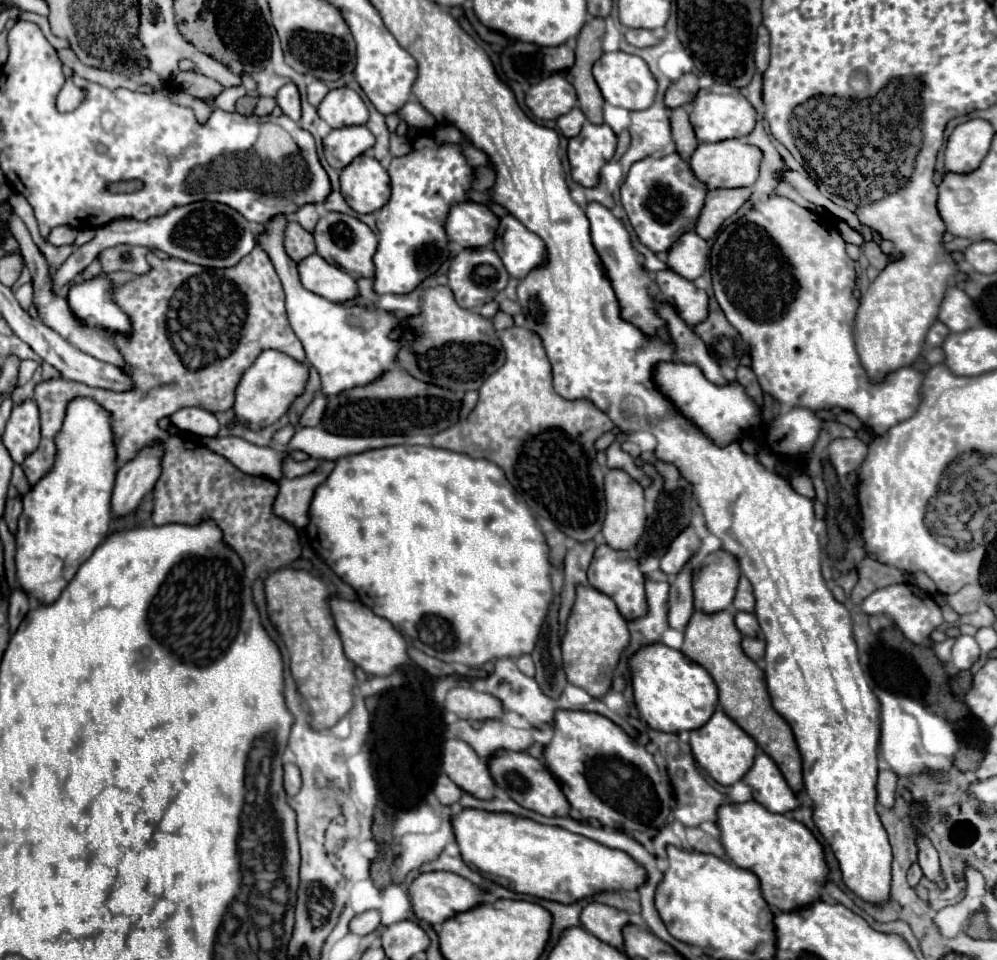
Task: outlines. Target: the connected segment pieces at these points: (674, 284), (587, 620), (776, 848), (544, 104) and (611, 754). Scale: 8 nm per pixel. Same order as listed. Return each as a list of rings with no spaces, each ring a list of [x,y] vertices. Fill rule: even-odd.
[[[672,269],[656,273],[656,285],[660,293],[674,303],[678,315],[688,327],[702,323],[708,315],[708,295],[696,289],[688,279],[676,275]]]
[[[578,585],[576,601],[566,621],[566,633],[562,637],[562,661],[568,681],[594,697],[604,695],[610,689],[610,669],[616,667],[628,641],[630,633],[626,629],[626,619],[616,609],[616,603],[592,585]]]
[[[756,801],[724,803],[716,811],[716,825],[726,857],[736,867],[756,873],[760,891],[774,911],[794,911],[820,899],[828,867],[824,863],[822,845],[816,837],[794,819],[770,813]]]
[[[554,73],[552,77],[532,85],[524,99],[534,117],[548,121],[558,119],[576,105],[576,91],[562,73]]]
[[[558,709],[554,713],[554,735],[548,745],[544,745],[542,757],[544,767],[560,783],[562,793],[566,795],[572,809],[576,809],[582,819],[598,819],[604,827],[626,829],[626,831],[652,831],[664,827],[664,821],[670,813],[672,793],[670,785],[662,779],[654,757],[632,737],[626,735],[616,723],[600,713],[590,711],[570,711]]]

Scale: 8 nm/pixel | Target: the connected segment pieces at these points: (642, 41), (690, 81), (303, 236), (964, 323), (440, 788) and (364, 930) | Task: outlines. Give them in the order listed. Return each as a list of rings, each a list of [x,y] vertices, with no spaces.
[[[628,29],[626,31],[626,41],[634,47],[650,47],[650,45],[658,43],[658,39],[648,29]]]
[[[686,73],[668,87],[664,95],[664,105],[670,109],[682,107],[690,103],[696,97],[696,93],[698,93],[698,77],[694,73]]]
[[[290,219],[288,229],[286,229],[284,245],[286,245],[286,253],[288,253],[296,263],[316,251],[312,233],[308,233],[306,229],[302,229],[302,227],[300,227],[296,221],[292,221],[292,219]]]
[[[950,287],[940,305],[938,321],[948,325],[950,331],[966,331],[978,325],[980,313],[976,311],[972,299],[960,287]]]
[[[438,773],[432,793],[438,797],[438,801],[440,801],[442,805],[454,805],[454,803],[460,799],[462,789],[460,789],[456,783],[452,783],[444,773]]]
[[[376,909],[360,913],[350,921],[350,933],[354,933],[354,935],[368,935],[368,933],[376,931],[378,927],[380,927],[380,911],[376,911]]]

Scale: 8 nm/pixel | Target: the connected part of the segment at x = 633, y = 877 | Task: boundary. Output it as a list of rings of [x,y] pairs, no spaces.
[[[462,809],[452,817],[452,831],[460,847],[460,857],[470,869],[522,895],[572,903],[600,891],[636,889],[646,879],[646,871],[624,851],[512,813]]]

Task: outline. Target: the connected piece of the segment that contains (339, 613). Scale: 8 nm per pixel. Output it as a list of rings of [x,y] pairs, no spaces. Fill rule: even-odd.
[[[332,595],[328,599],[328,607],[344,643],[344,653],[354,665],[358,665],[370,675],[388,675],[408,661],[402,635],[386,619],[376,617],[366,605],[362,605],[360,601],[344,601],[338,595]]]

